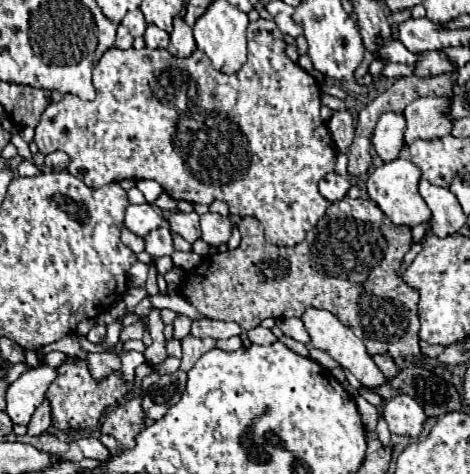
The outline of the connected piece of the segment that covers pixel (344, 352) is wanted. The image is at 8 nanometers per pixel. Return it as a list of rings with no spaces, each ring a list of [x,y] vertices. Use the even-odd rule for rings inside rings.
[[[307,309],[305,315],[301,317],[301,321],[313,339],[313,347],[329,353],[341,367],[349,369],[365,387],[377,389],[383,383],[387,383],[387,377],[381,373],[381,369],[377,369],[373,357],[365,351],[365,343],[359,337],[355,337],[355,333],[349,327],[345,327],[333,313],[319,311],[319,309]]]

